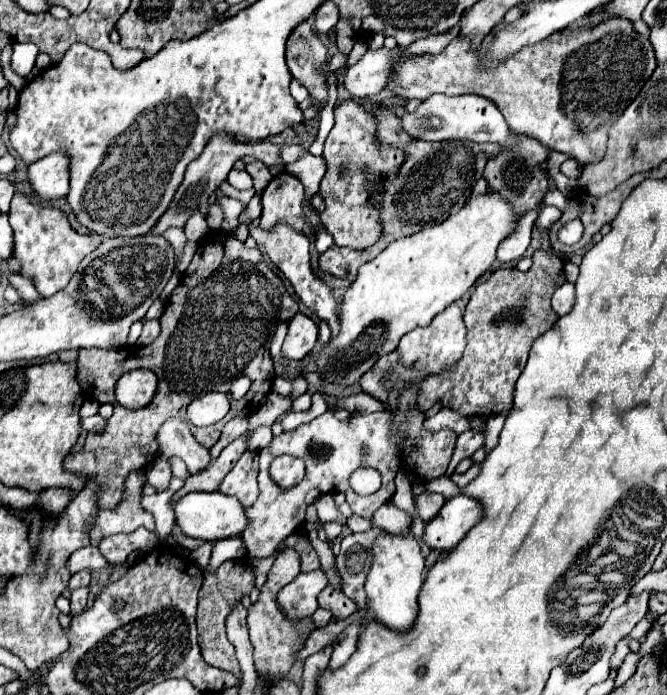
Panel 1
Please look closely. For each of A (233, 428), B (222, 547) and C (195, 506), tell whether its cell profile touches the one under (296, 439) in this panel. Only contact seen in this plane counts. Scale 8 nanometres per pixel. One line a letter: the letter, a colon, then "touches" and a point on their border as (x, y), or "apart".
A: apart
B: touches (245, 544)
C: touches (247, 521)

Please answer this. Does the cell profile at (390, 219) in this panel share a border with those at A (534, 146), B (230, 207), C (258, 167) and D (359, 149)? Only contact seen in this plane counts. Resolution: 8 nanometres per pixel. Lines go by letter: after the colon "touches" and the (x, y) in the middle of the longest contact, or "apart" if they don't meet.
A: touches (488, 159)
B: apart
C: apart
D: touches (387, 145)

